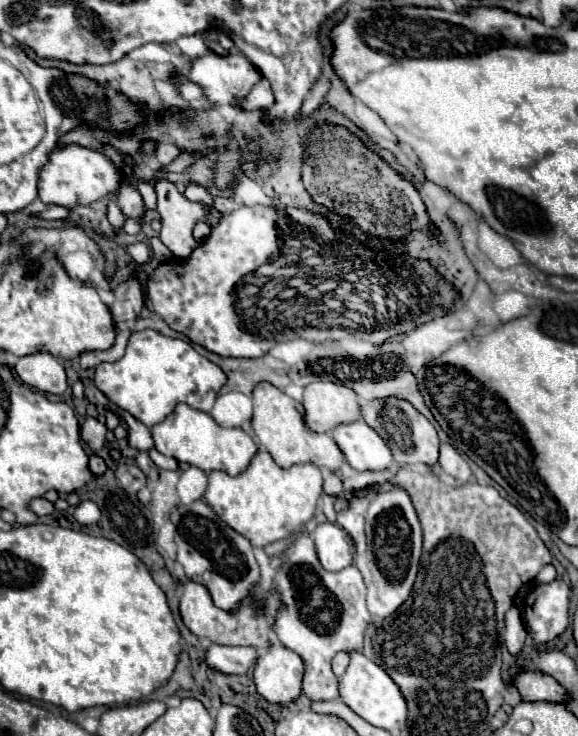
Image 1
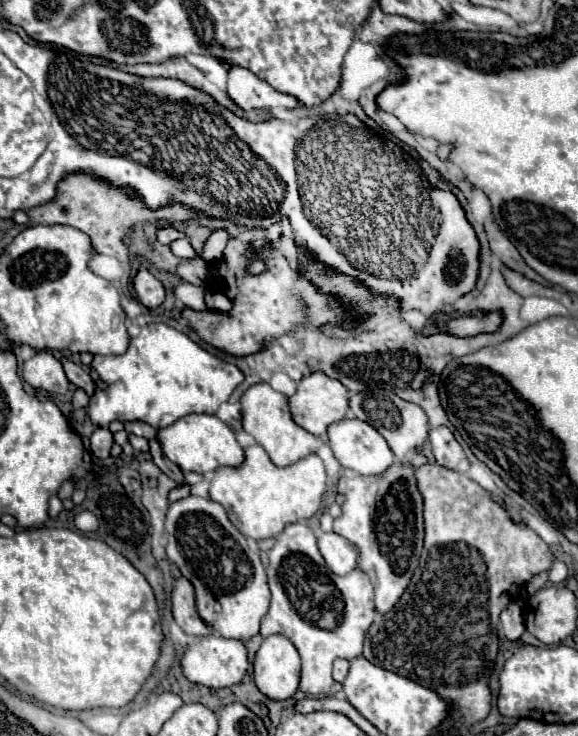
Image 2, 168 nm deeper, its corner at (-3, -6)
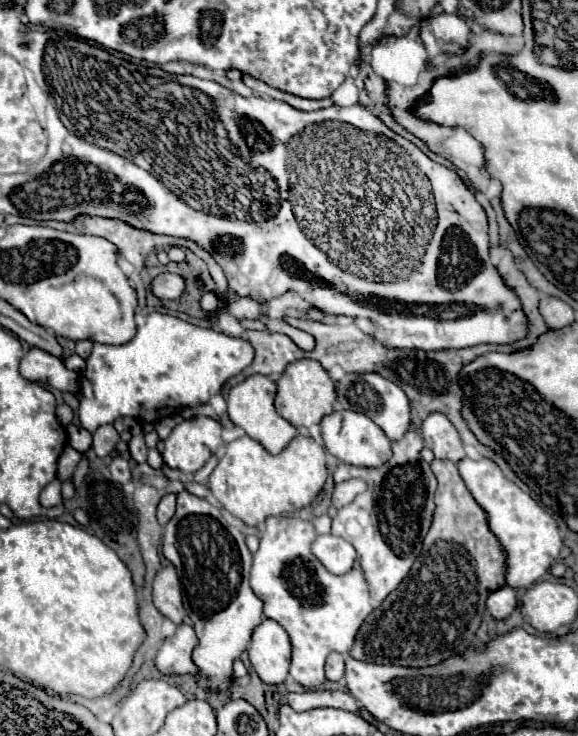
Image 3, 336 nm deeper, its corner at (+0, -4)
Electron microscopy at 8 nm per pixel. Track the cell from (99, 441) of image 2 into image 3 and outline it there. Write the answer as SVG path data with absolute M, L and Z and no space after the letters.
M106 424L106 426L100 426L100 428L94 432L94 444L92 444L92 448L94 448L94 452L96 452L100 458L104 458L104 456L108 456L108 454L114 450L114 446L116 446L118 440L120 440L120 436L118 436L118 432L114 430L114 426Z

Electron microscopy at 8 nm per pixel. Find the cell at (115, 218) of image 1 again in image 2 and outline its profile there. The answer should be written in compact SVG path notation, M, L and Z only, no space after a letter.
M139 268L135 276L135 292L147 308L157 308L165 300L165 288L147 268Z

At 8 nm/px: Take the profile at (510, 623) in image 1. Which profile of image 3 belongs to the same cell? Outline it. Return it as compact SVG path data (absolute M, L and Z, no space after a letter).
M504 586L504 588L500 588L500 590L496 590L496 592L492 592L488 596L486 606L488 606L488 612L496 620L504 620L504 618L508 618L514 612L516 602L518 602L516 592L510 586Z

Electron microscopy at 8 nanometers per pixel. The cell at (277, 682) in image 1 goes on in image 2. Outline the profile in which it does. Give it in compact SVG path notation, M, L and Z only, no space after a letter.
M273 634L263 638L253 668L257 688L271 700L287 700L299 688L301 660L297 648L287 636Z

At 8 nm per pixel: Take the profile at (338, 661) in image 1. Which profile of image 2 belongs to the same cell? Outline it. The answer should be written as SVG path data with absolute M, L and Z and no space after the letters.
M337 658L333 662L333 680L335 682L343 682L345 676L347 676L347 672L349 672L349 662L343 660L343 658Z

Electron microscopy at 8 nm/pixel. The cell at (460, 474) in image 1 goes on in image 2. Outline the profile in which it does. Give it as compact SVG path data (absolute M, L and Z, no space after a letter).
M437 426L429 430L429 442L433 448L433 456L437 464L447 466L457 472L469 470L469 460L461 448L461 444L455 440L453 432L447 426Z

